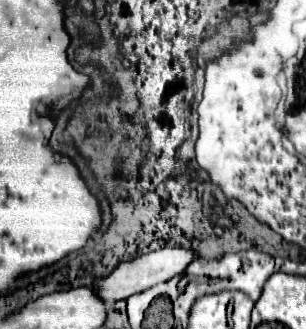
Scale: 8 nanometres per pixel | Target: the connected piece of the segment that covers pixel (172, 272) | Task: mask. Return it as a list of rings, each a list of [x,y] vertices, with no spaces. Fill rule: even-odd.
[[[160,248],[156,252],[150,254],[142,254],[130,262],[122,262],[118,264],[108,276],[98,278],[92,284],[92,290],[104,300],[104,302],[118,302],[124,300],[132,294],[138,294],[146,288],[152,288],[154,284],[160,284],[172,276],[178,276],[180,272],[184,272],[184,268],[194,260],[194,252],[192,250],[184,250],[184,248]]]

